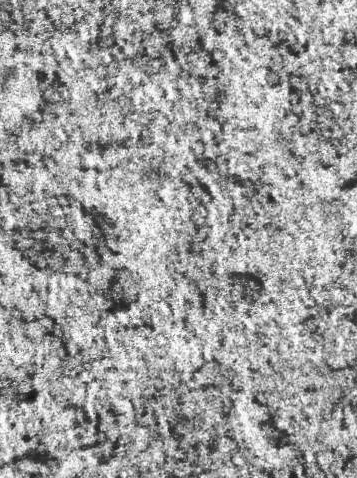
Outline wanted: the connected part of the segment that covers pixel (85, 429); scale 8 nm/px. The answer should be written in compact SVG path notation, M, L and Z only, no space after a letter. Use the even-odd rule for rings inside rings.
M87 420L87 422L79 428L79 434L81 434L81 442L83 442L83 444L87 444L87 446L97 444L99 432L97 432L97 424L95 424L95 422Z

